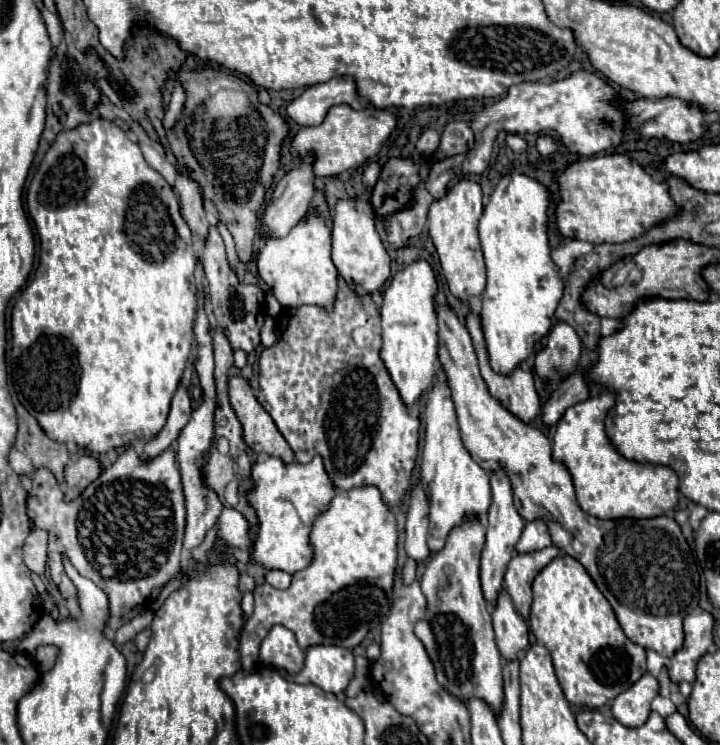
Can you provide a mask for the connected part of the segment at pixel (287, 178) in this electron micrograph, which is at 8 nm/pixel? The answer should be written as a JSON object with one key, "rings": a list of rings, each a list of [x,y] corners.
{"rings":[[[310,152],[276,184],[272,200],[262,218],[264,236],[284,236],[292,230],[292,226],[296,226],[296,222],[302,220],[302,216],[306,216],[314,196],[312,164],[314,154]]]}

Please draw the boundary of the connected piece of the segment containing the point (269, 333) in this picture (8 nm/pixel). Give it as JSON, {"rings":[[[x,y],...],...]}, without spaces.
{"rings":[[[268,316],[266,318],[266,322],[264,322],[264,326],[262,326],[262,330],[260,330],[260,338],[262,338],[262,346],[272,346],[274,342],[276,342],[276,334],[274,334],[274,320],[272,320],[272,316]]]}

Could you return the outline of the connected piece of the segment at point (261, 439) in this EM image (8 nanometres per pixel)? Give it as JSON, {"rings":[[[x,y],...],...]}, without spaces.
{"rings":[[[242,376],[230,378],[230,404],[244,428],[244,442],[254,452],[266,452],[270,456],[282,458],[284,462],[294,460],[292,448]]]}

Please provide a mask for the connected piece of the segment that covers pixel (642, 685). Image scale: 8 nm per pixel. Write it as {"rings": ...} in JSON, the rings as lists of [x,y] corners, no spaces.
{"rings":[[[646,672],[626,692],[618,694],[612,702],[614,718],[624,726],[642,726],[650,714],[650,702],[658,694],[658,680]]]}

